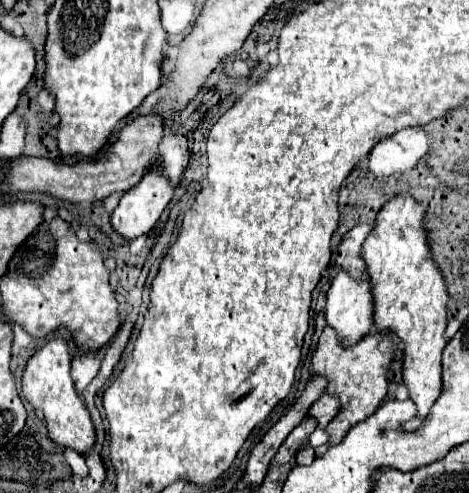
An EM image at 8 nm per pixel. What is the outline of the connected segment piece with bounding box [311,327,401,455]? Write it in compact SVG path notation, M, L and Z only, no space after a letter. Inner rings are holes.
M325 327L317 349L313 353L313 361L311 361L311 373L323 373L327 375L327 393L331 395L339 395L341 399L341 411L339 415L327 425L327 433L329 433L329 443L321 445L315 449L315 455L323 455L327 451L327 447L341 443L341 439L347 435L347 431L365 421L367 417L371 417L377 407L381 405L381 401L387 395L387 387L389 387L389 365L395 359L395 351L399 349L401 339L397 339L397 335L393 331L371 331L369 335L365 335L355 347L343 347L339 343L339 337L335 335L335 331L331 331L331 327Z

